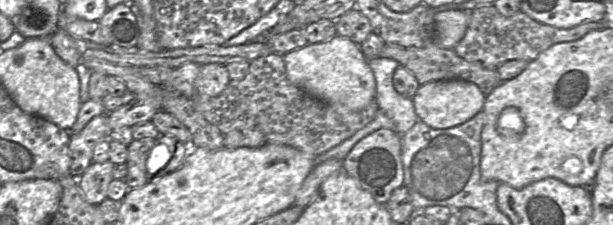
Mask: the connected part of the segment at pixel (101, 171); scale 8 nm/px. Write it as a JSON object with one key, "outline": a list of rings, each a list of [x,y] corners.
{"outline":[[[107,160],[104,163],[92,163],[82,174],[79,186],[88,203],[98,205],[107,198],[107,189],[113,180],[114,168],[115,164]]]}

